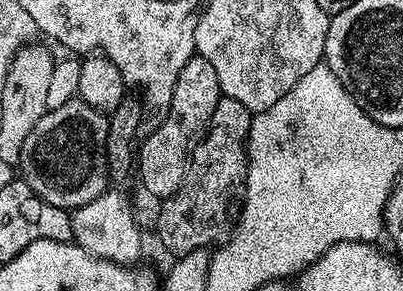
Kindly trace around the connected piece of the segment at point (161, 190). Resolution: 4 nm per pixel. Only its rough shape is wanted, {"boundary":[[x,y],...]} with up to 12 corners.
{"boundary":[[195,54],[162,124],[136,147],[136,175],[158,201],[186,176],[190,149],[224,98]]}

